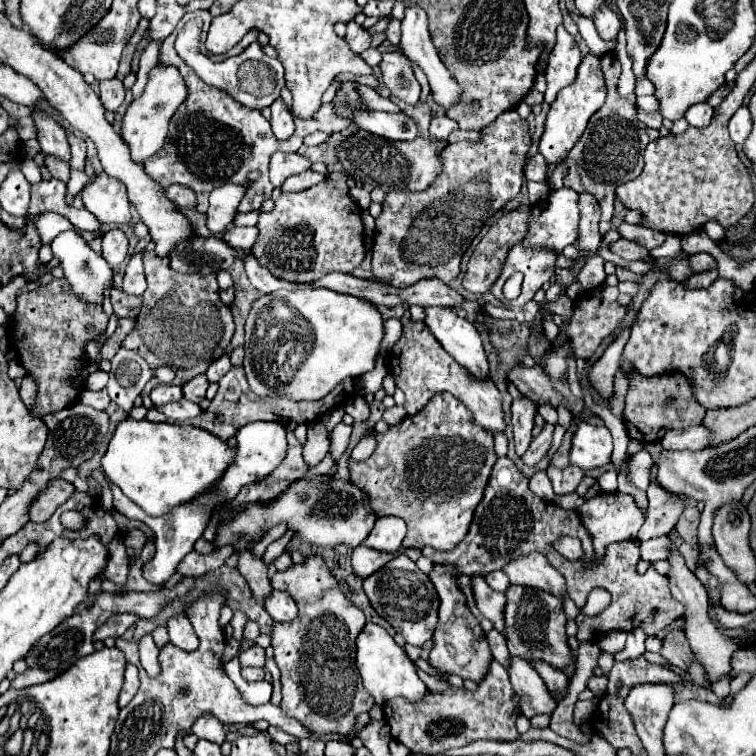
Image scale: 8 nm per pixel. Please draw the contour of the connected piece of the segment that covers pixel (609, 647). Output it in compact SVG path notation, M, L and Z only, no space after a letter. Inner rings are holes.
M606 632L598 638L598 646L600 650L604 652L610 652L610 654L616 654L620 650L624 650L624 642L626 642L626 634L624 632Z

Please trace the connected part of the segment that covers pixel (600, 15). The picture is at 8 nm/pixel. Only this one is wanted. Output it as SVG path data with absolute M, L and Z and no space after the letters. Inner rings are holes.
M602 4L594 12L592 20L594 20L594 26L596 26L596 30L598 30L602 40L614 40L618 36L620 20L618 20L618 16L612 12L612 8L608 4Z

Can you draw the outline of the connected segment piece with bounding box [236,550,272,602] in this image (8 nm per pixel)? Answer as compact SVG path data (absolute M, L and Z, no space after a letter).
M242 550L238 552L238 572L246 578L246 582L250 584L254 596L264 602L266 600L266 594L270 594L272 590L272 584L266 576L266 564L262 562L262 558L256 558L250 550Z

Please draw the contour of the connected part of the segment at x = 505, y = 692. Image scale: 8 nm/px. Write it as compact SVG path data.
M496 660L490 662L490 668L486 672L486 676L478 682L476 692L468 692L464 688L448 688L446 692L426 692L426 696L412 704L408 700L390 700L384 708L386 712L386 722L392 730L392 738L402 742L404 746L408 746L412 752L426 752L426 754L434 754L434 752L442 752L446 748L460 748L466 746L474 740L516 740L518 732L516 732L516 718L520 716L520 698L514 694L506 668L502 664L498 664Z

